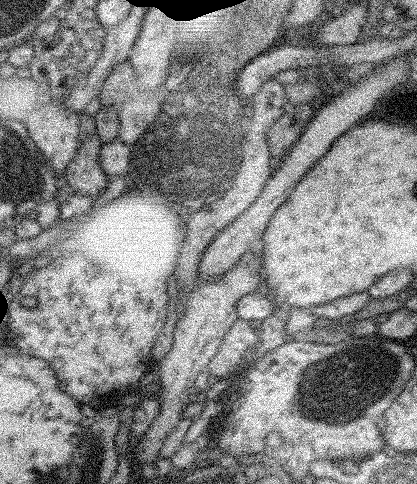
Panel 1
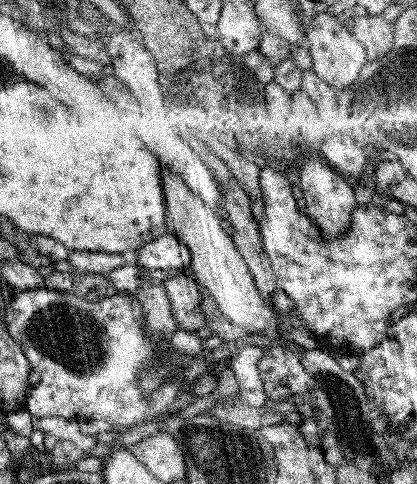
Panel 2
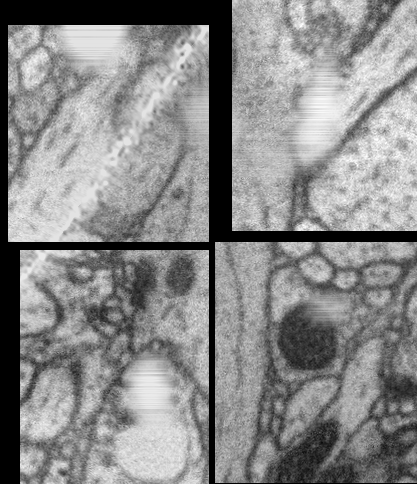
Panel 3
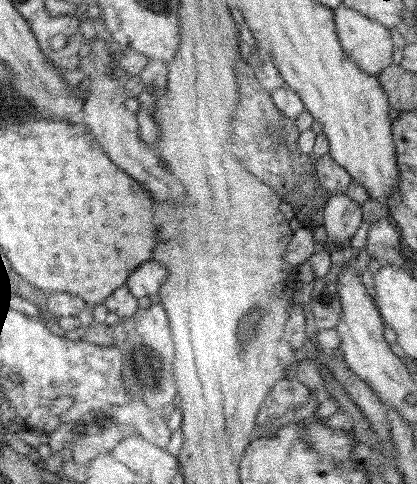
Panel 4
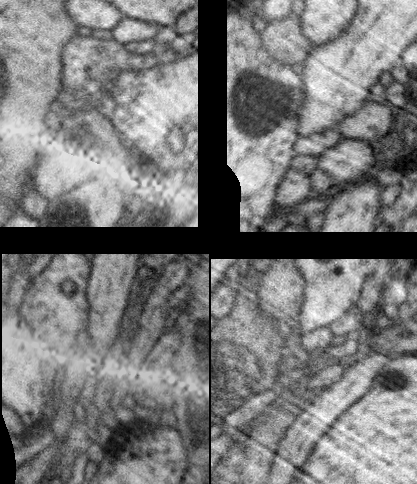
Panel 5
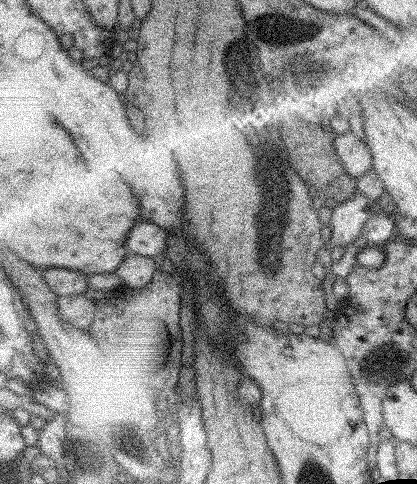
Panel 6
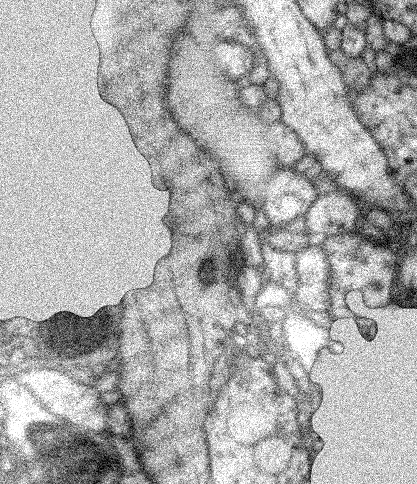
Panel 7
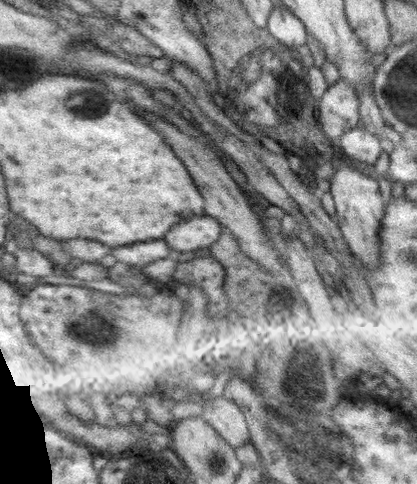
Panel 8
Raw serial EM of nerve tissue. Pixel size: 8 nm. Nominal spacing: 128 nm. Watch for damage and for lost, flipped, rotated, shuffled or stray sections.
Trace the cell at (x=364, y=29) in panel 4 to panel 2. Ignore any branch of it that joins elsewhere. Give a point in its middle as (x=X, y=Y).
(x=338, y=58)

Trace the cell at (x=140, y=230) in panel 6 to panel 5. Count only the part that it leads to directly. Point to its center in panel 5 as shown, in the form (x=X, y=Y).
(x=100, y=15)

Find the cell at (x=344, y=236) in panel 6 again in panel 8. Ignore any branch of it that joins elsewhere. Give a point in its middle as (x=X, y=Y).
(x=358, y=145)

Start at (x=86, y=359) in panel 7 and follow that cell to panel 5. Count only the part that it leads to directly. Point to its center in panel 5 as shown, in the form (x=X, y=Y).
(x=91, y=64)

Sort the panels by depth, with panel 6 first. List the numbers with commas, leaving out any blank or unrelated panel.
6, 3, 7, 4, 5, 8, 2, 1

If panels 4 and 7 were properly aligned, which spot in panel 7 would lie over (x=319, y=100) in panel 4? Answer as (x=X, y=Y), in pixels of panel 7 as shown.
(x=275, y=48)

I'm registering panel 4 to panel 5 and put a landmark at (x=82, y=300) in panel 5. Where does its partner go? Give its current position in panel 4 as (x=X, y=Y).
(x=384, y=312)

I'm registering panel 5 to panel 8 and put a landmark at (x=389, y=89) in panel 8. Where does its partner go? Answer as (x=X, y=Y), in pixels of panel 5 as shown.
(x=299, y=98)

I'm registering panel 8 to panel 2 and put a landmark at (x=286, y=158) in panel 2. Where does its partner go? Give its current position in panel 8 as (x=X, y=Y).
(x=313, y=146)

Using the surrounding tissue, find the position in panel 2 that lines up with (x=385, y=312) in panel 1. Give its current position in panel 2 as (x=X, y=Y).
(x=47, y=268)

